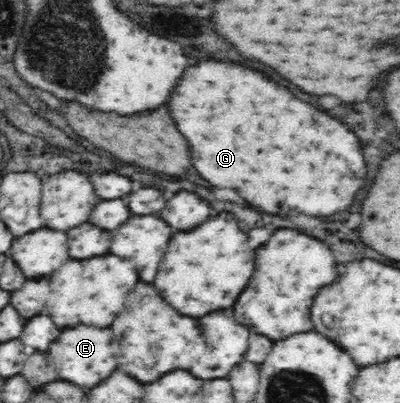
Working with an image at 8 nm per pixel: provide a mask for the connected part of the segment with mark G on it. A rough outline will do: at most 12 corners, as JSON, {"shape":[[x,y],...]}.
{"shape":[[237,63],[185,69],[193,167],[267,213],[365,189],[355,133]]}

